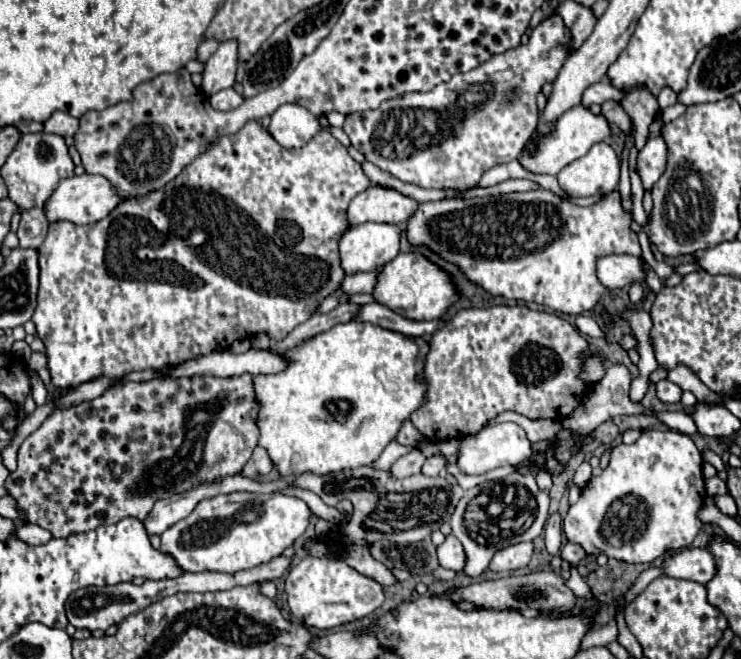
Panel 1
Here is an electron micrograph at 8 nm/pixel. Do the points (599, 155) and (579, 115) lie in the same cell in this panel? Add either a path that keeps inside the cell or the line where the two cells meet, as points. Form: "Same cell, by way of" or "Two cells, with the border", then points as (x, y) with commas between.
Two cells, with the border (556, 176), (563, 167), (586, 155), (595, 143), (609, 142)

